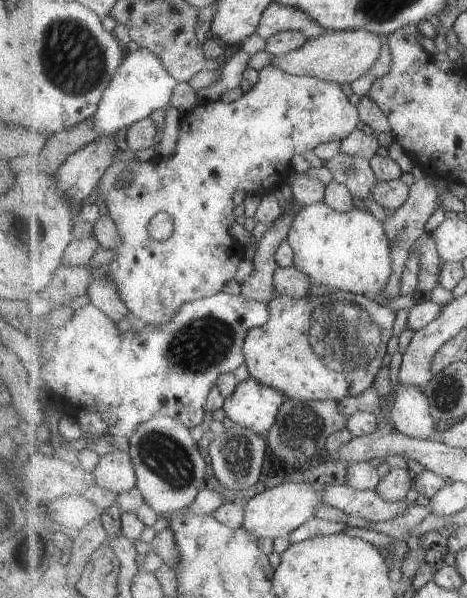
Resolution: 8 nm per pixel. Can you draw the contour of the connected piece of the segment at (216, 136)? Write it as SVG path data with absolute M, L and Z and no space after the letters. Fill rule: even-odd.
M270 65L259 71L259 79L256 84L245 94L241 95L241 97L236 101L225 103L220 99L214 101L211 99L203 99L200 96L199 102L190 111L183 112L180 120L181 132L177 141L178 147L175 156L172 156L169 159L155 156L145 162L138 162L137 160L115 160L99 179L94 192L97 193L98 196L97 204L104 204L108 208L109 216L115 222L115 227L119 229L121 234L120 241L123 242L120 247L113 250L117 256L111 264L105 266L105 272L106 277L118 286L118 289L120 290L119 293L121 293L121 296L125 301L125 304L127 304L130 312L135 316L135 318L142 319L146 324L159 326L174 319L178 315L178 312L183 308L184 304L207 299L221 293L221 290L225 288L225 284L227 284L229 280L235 278L237 268L239 268L241 260L245 258L245 248L243 247L243 244L229 233L231 224L235 222L235 214L233 214L233 196L237 196L237 192L241 192L241 190L245 191L246 194L251 195L258 193L263 195L264 193L274 190L279 191L282 187L287 185L288 178L292 173L289 166L289 160L291 160L293 156L297 156L297 154L305 154L305 152L317 148L317 144L321 144L321 142L341 143L342 140L345 140L353 131L361 126L362 123L361 118L359 118L357 105L355 106L355 104L349 102L349 98L345 96L345 92L341 90L341 85L339 83L312 76L289 74L288 72L283 72L279 67ZM125 170L132 173L132 182L125 188L117 188L115 182L117 182L119 174L123 174ZM159 212L166 212L174 220L173 233L164 241L153 239L149 236L149 230L147 230L151 218L157 216Z

